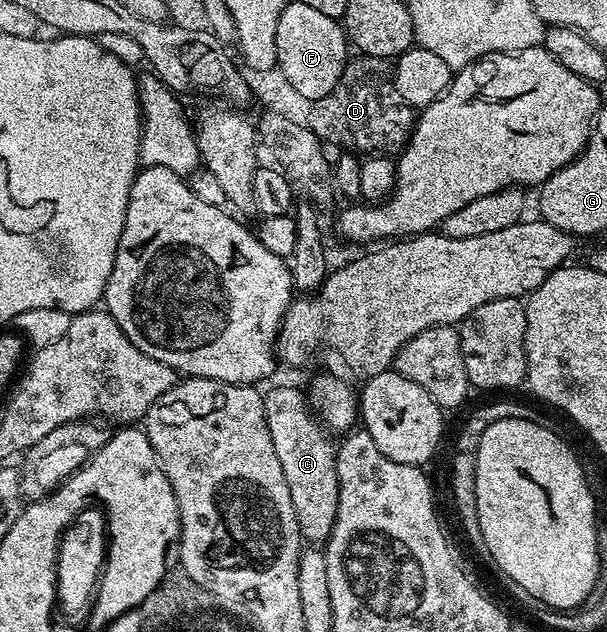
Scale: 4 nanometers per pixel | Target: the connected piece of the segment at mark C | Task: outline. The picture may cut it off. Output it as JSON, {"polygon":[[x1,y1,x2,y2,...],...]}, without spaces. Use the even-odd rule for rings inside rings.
{"polygon":[[281,384,270,392,266,391,264,397,267,430,271,430,275,455,283,465,283,478,287,478,287,490,291,490,291,506,295,506,299,530,306,541,324,542,337,521,339,502,334,441,329,441,330,433,315,415,310,399,302,389,300,392,289,384]]}

